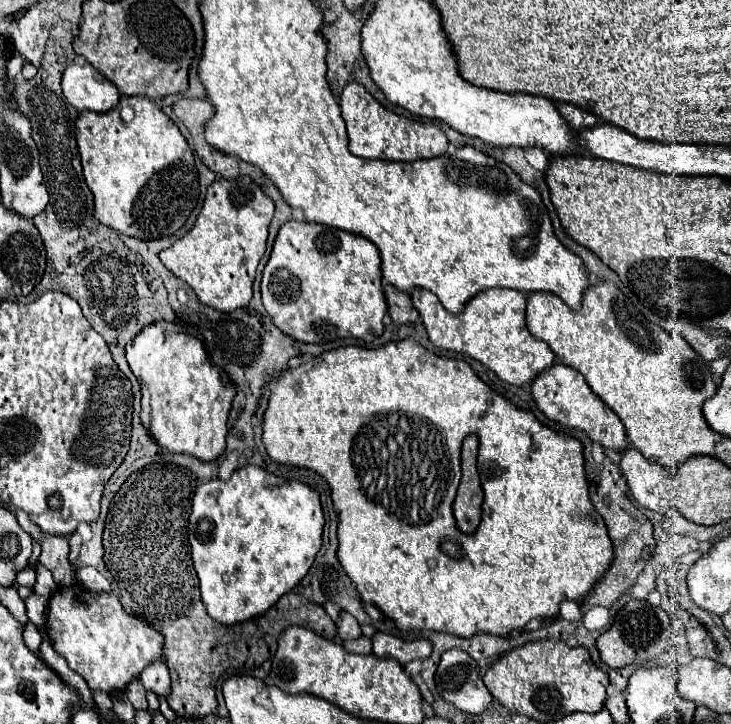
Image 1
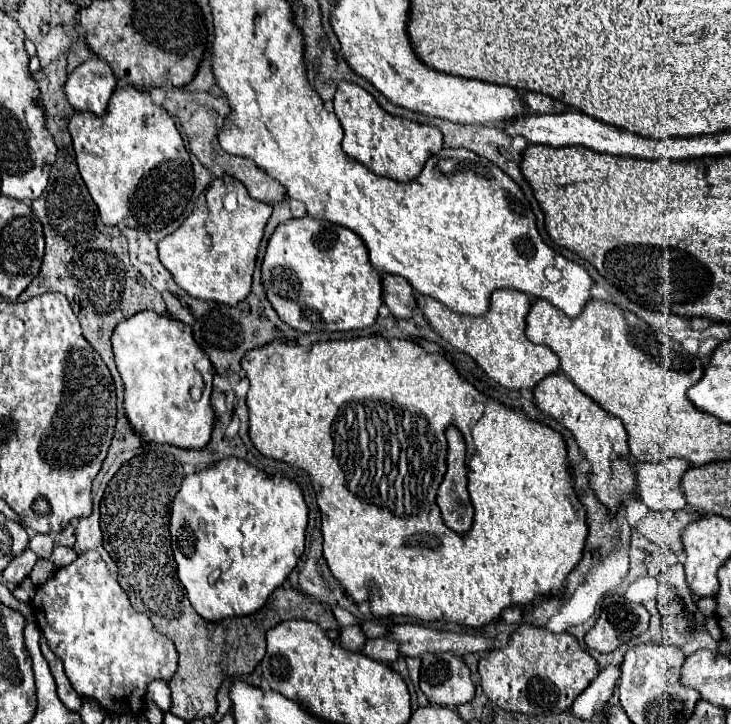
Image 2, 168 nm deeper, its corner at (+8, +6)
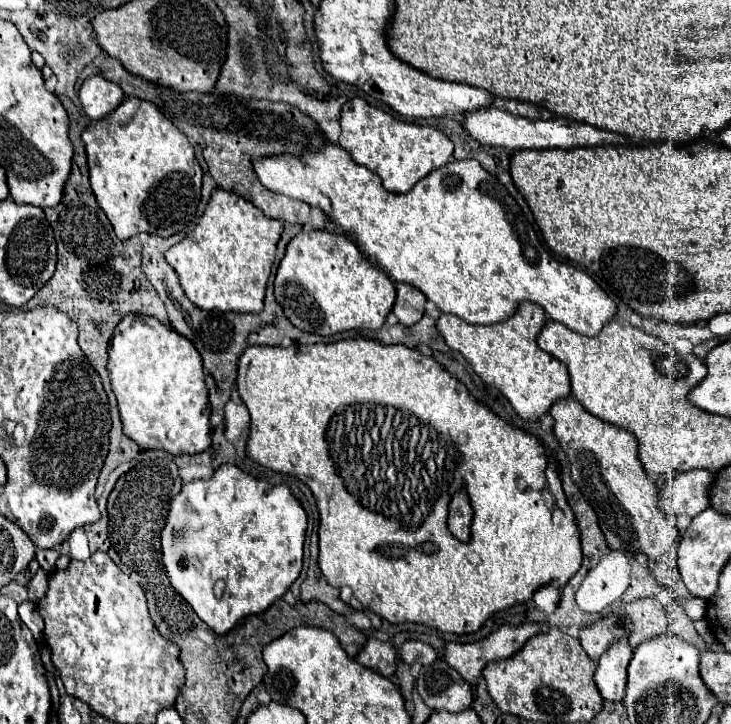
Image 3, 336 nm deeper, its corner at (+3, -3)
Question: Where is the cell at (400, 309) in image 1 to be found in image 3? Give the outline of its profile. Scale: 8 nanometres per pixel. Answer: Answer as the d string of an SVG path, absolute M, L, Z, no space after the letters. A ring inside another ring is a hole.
M396 283L396 303L392 311L404 327L412 327L422 319L424 305L426 297L422 295L422 291L406 283Z

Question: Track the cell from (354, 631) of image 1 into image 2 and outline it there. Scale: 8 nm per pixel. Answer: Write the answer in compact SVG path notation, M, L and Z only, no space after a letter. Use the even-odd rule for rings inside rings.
M355 624L353 626L343 626L341 632L339 632L339 644L347 650L353 650L353 652L359 652L361 646L365 644L365 640L367 638L363 636L361 628L355 626Z

